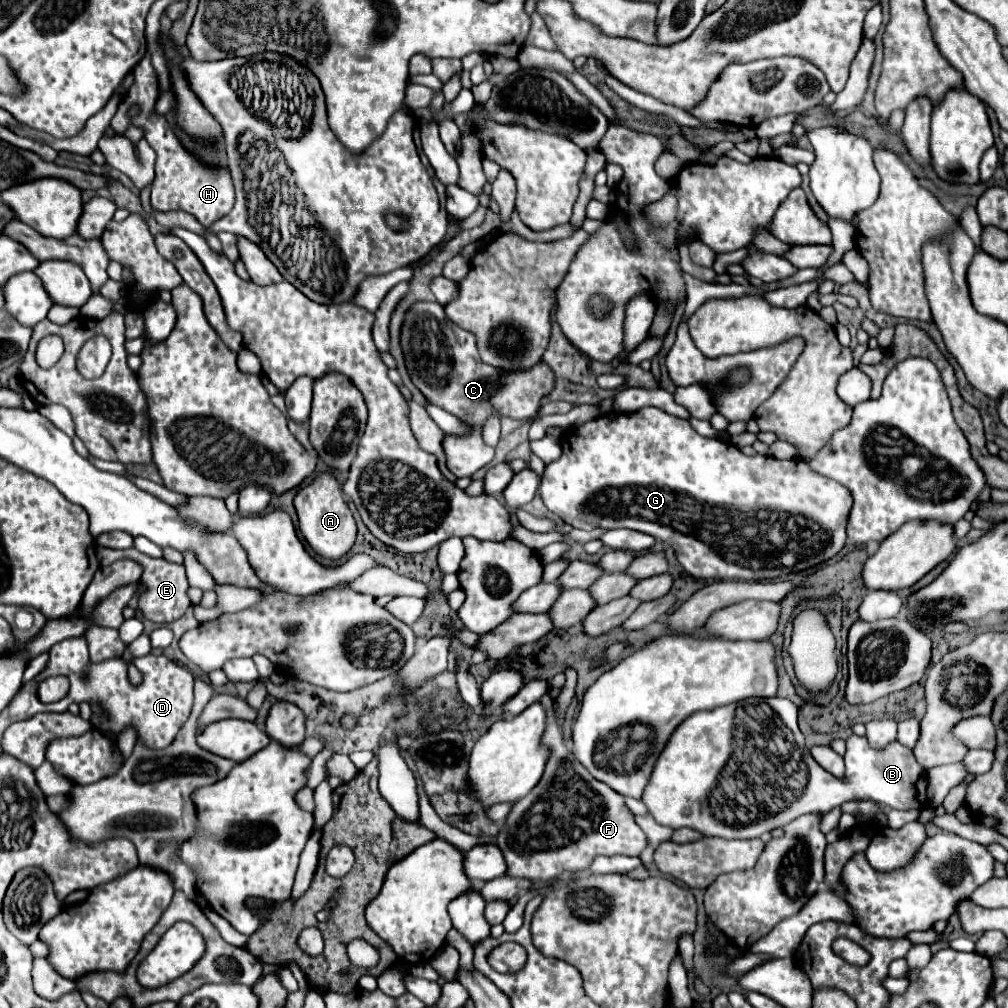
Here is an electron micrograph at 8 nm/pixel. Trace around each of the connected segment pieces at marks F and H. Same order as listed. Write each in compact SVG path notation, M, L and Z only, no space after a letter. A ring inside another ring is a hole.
M549 690L541 698L541 704L549 712L549 726L543 738L551 748L551 758L539 784L525 798L515 802L497 836L497 846L507 862L507 874L547 882L563 872L587 870L591 860L599 854L639 856L647 840L635 824L631 810L625 806L625 798L595 780L565 746L551 710L553 700Z
M149 54L133 68L133 74L135 74L135 82L129 88L129 92L125 94L125 98L121 100L119 110L117 110L117 114L111 120L111 128L117 134L123 134L131 124L145 128L144 138L151 144L151 148L157 154L155 182L153 182L153 190L151 190L151 206L153 206L153 210L155 212L183 210L183 212L189 212L191 216L195 216L199 220L199 224L203 224L207 228L213 222L217 222L219 218L223 218L233 208L235 196L233 196L231 176L229 176L229 172L211 170L211 168L203 166L199 160L195 160L179 144L179 140L175 138L171 126L165 122L165 118L157 116L153 112L153 106L157 102L157 76L155 76L155 70L151 66ZM133 106L139 108L137 116L129 116L129 110Z

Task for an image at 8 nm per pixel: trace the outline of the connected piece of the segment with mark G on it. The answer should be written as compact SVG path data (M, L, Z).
M641 408L637 412L631 414L623 414L623 412L609 412L603 416L597 416L595 420L585 422L583 426L563 432L563 444L561 450L563 454L545 466L543 472L543 480L539 486L539 494L543 498L543 504L547 506L547 510L551 510L553 514L557 514L565 524L571 524L573 528L581 528L581 530L591 530L591 528L605 528L605 530L613 530L613 528L629 528L629 530L637 530L637 532L645 532L657 540L669 542L675 550L675 556L679 560L679 564L685 568L685 572L689 572L695 578L711 578L711 580L773 580L777 578L777 574L785 574L785 570L773 570L773 568L793 568L797 566L797 562L801 562L801 558L805 558L805 554L809 554L809 562L805 566L797 566L797 568L811 568L817 566L821 562L827 562L831 558L835 558L841 548L845 546L847 540L847 516L849 510L853 506L853 496L849 494L849 490L845 486L841 486L839 482L833 482L831 478L825 478L821 474L817 474L815 470L811 470L811 466L805 460L777 460L773 456L745 456L737 446L721 442L721 440L713 440L713 438L705 438L699 436L687 420L675 418L671 414L665 414L659 408Z

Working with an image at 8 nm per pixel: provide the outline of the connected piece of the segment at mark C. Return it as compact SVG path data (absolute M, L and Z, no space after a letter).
M415 302L409 306L401 326L401 348L409 376L423 396L473 426L483 426L489 414L535 420L541 398L553 390L553 372L541 362L523 372L501 372L483 364L475 336L455 326L437 302Z

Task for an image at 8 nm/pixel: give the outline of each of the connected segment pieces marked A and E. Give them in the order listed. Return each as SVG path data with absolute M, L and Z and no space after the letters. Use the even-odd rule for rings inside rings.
M321 472L315 476L307 486L303 486L295 496L295 510L299 516L299 530L303 538L309 542L309 546L323 558L339 560L343 554L347 554L355 542L357 524L353 520L353 514L343 498L341 484L331 472Z
M97 547L97 558L101 566L108 566L109 562L113 563L119 559L129 558L139 562L145 570L141 576L141 582L145 586L145 592L139 598L139 608L145 614L147 620L165 624L165 622L173 622L177 618L181 618L185 614L185 610L189 608L191 600L187 596L187 576L185 576L185 568L179 564L171 564L165 558L149 558L149 556L142 554L134 547L126 550L111 550L110 548ZM109 555L110 558L109 558Z

